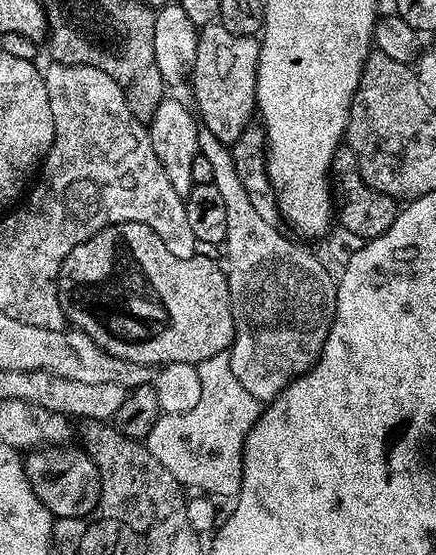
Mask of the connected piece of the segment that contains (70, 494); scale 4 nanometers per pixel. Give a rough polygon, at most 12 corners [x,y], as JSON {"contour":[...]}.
{"contour":[[76,445],[24,455],[25,475],[54,519],[97,507],[101,477]]}

